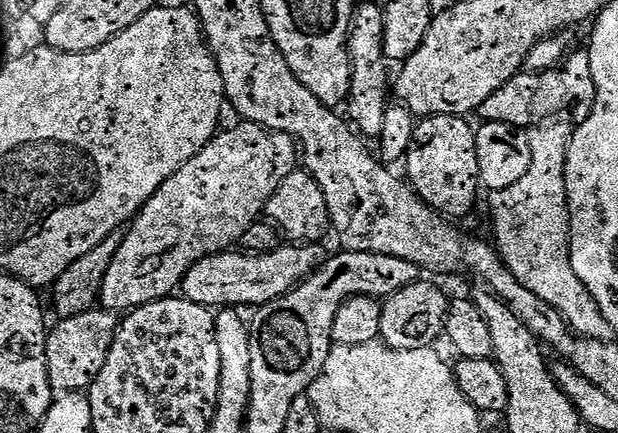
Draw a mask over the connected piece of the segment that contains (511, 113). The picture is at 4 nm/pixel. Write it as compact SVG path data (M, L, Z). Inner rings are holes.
M582 49L575 55L567 54L566 67L547 69L537 73L519 73L512 76L504 85L500 85L480 109L481 118L488 123L507 123L523 129L533 128L551 117L558 117L561 111L569 107L578 110L577 118L584 120L590 116L596 97L596 85L592 81L592 65L589 50Z

